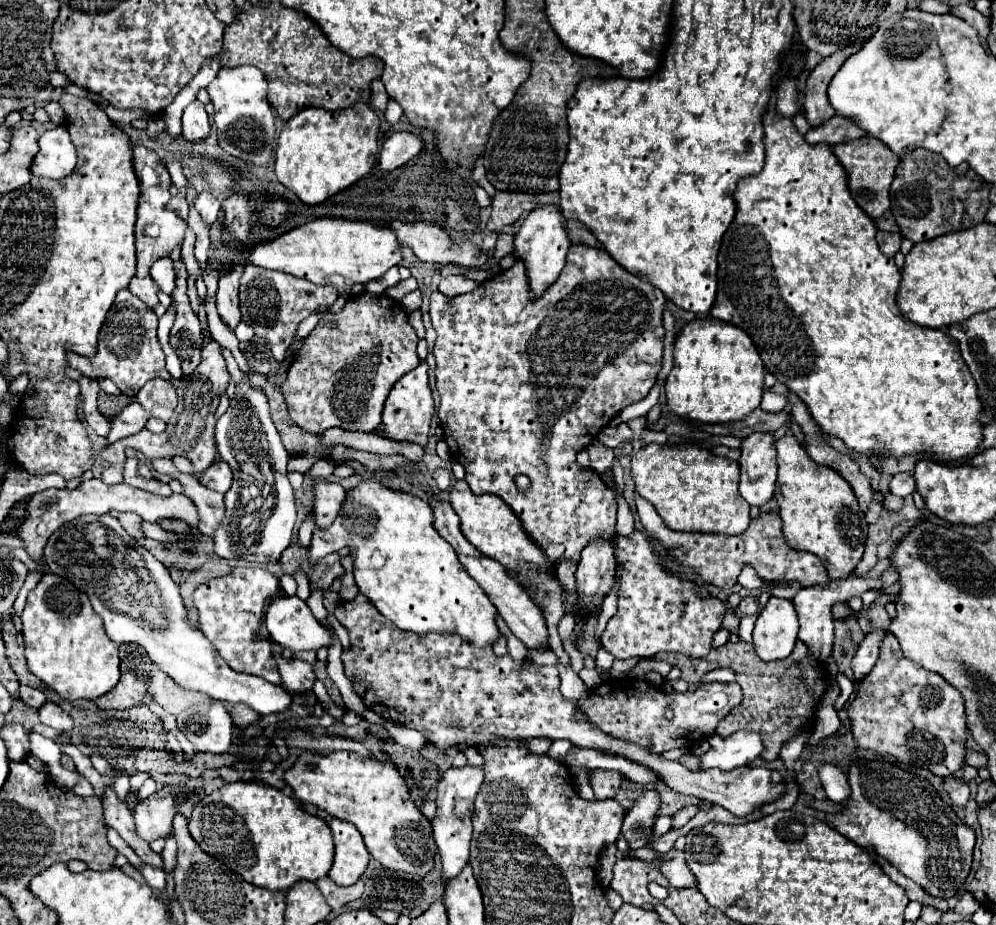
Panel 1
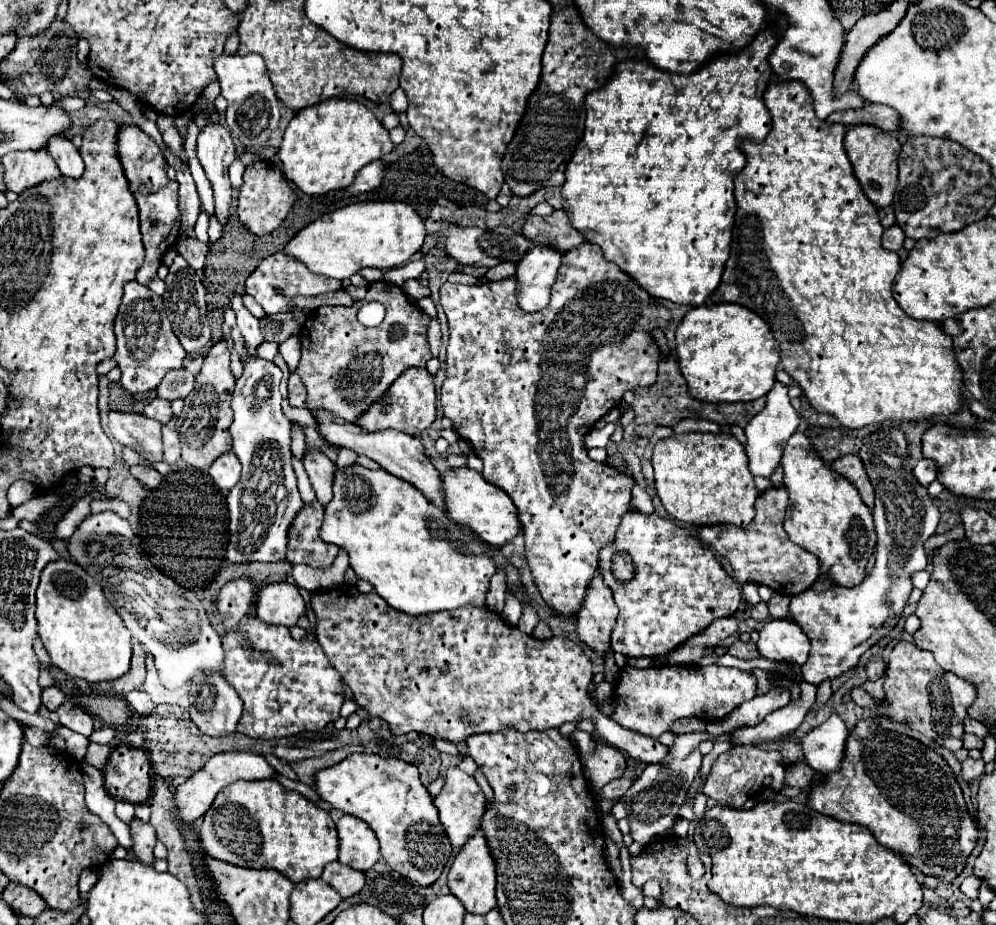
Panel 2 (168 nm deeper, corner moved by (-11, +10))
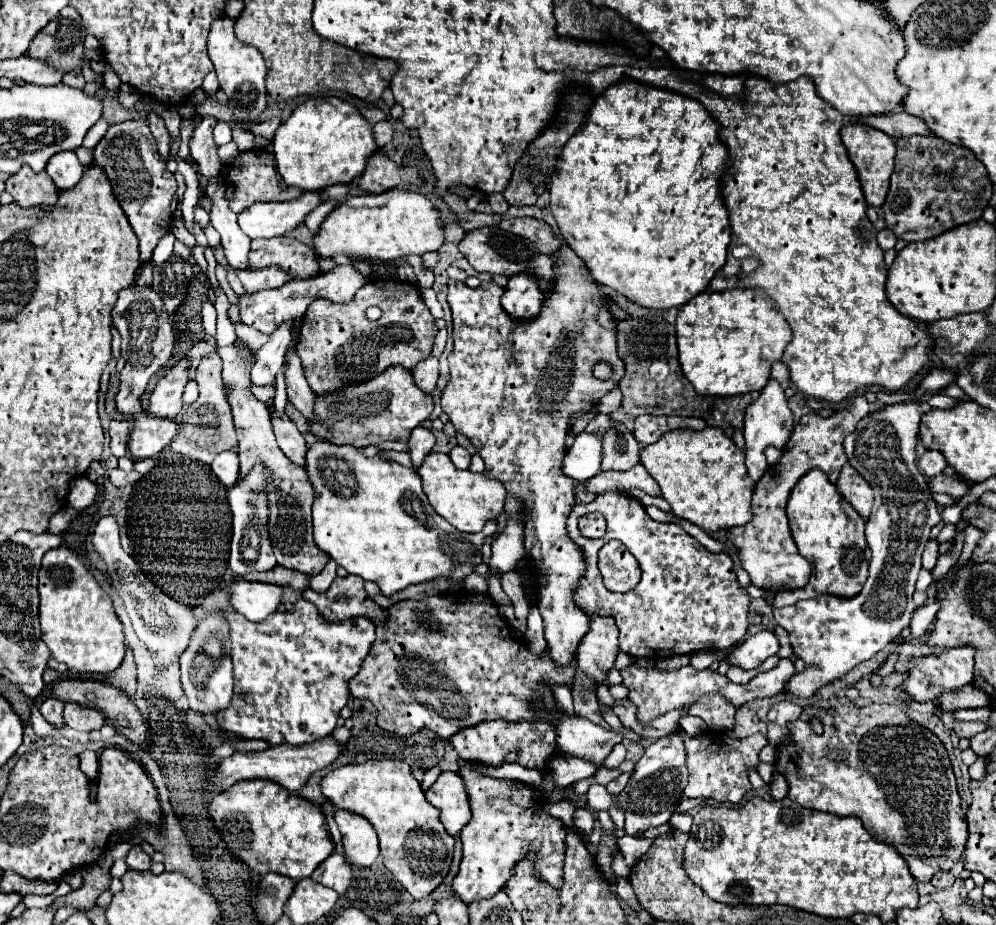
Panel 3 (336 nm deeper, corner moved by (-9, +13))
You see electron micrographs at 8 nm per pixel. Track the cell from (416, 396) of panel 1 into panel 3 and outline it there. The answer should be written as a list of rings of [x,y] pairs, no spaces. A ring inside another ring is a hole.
[[[389,366],[381,376],[373,380],[341,388],[341,392],[329,392],[329,396],[315,394],[313,420],[307,420],[309,432],[325,438],[333,444],[351,444],[355,448],[377,446],[385,440],[407,442],[413,428],[423,424],[433,412],[433,398],[421,392],[409,370],[401,366]]]

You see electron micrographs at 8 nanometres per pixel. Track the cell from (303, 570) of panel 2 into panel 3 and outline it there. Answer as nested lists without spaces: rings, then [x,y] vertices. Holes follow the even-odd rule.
[[[329,560],[327,566],[323,568],[323,572],[311,578],[311,588],[313,588],[315,592],[325,592],[325,590],[331,586],[331,582],[335,580],[335,576],[337,576],[335,570],[337,570],[337,564],[335,564],[333,560]]]

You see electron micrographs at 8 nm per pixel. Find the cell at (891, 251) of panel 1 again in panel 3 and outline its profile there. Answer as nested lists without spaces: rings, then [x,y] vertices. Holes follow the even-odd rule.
[[[885,228],[885,230],[881,230],[881,232],[877,234],[877,242],[879,242],[879,246],[881,246],[883,250],[891,250],[891,248],[895,246],[897,238],[895,238],[895,234],[893,234],[889,228]]]

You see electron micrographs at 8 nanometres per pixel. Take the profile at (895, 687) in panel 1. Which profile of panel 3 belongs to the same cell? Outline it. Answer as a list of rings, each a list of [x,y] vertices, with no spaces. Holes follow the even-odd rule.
[[[961,646],[949,652],[929,654],[925,658],[911,658],[911,670],[909,670],[907,680],[903,682],[903,690],[915,702],[925,702],[925,700],[931,700],[943,694],[945,690],[953,690],[953,688],[971,684],[973,682],[973,656],[975,656],[973,646]]]

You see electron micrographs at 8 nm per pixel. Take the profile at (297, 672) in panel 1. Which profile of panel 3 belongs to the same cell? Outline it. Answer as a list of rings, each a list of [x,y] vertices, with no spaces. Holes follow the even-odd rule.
[[[305,598],[297,600],[293,610],[279,610],[269,620],[259,624],[245,620],[245,616],[235,610],[227,612],[227,622],[231,626],[233,644],[233,670],[235,670],[235,692],[231,706],[225,712],[217,712],[217,722],[223,730],[235,734],[243,740],[265,740],[269,744],[289,744],[301,746],[315,742],[317,738],[329,736],[335,730],[341,708],[349,700],[349,680],[359,672],[363,658],[367,656],[373,640],[375,628],[367,616],[355,616],[341,622],[327,622],[313,604]]]

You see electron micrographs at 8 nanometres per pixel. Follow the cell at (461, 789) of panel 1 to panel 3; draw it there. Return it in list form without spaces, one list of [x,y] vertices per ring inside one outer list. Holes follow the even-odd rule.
[[[441,772],[437,782],[425,790],[429,804],[441,810],[441,822],[451,836],[457,836],[459,830],[469,822],[469,798],[463,786],[463,780],[457,772]]]

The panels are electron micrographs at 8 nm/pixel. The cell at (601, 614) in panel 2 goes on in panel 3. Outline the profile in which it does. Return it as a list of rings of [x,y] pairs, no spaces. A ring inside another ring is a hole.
[[[593,616],[591,630],[583,638],[577,650],[577,666],[597,684],[605,682],[607,672],[615,666],[615,658],[619,654],[617,642],[617,626],[613,618]]]

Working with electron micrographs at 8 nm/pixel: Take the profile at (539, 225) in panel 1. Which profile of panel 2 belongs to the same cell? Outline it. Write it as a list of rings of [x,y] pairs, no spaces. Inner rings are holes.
[[[531,243],[531,251],[517,265],[517,301],[523,311],[535,313],[547,307],[561,261],[561,251]]]

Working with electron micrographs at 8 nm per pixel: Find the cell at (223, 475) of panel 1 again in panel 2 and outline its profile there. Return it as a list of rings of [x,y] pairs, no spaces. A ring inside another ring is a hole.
[[[227,451],[219,459],[215,459],[215,463],[209,469],[209,475],[217,487],[233,489],[241,477],[241,463],[239,463],[237,455],[233,451]]]

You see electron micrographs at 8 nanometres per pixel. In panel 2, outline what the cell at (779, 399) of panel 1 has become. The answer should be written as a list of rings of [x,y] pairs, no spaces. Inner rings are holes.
[[[777,381],[773,385],[773,389],[767,393],[765,409],[761,413],[757,413],[745,427],[745,435],[747,435],[745,451],[747,451],[747,457],[749,457],[749,471],[753,475],[769,479],[775,473],[775,469],[781,463],[781,455],[783,455],[785,443],[795,433],[797,425],[799,425],[799,415],[797,415],[797,411],[791,405],[791,399],[787,395],[787,385]]]

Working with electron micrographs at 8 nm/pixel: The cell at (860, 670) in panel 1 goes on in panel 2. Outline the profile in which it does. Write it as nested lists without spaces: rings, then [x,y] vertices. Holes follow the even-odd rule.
[[[873,655],[869,659],[869,663],[865,665],[865,673],[869,677],[869,681],[877,681],[879,677],[883,677],[885,673],[885,661],[879,657],[879,655]]]

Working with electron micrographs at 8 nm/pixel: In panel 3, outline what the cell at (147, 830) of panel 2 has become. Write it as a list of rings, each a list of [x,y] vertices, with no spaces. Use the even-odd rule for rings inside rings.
[[[133,846],[131,848],[131,852],[127,854],[127,858],[125,858],[125,862],[127,862],[127,868],[129,870],[149,870],[149,866],[151,866],[151,856],[147,856],[143,850],[141,850],[141,846]]]

